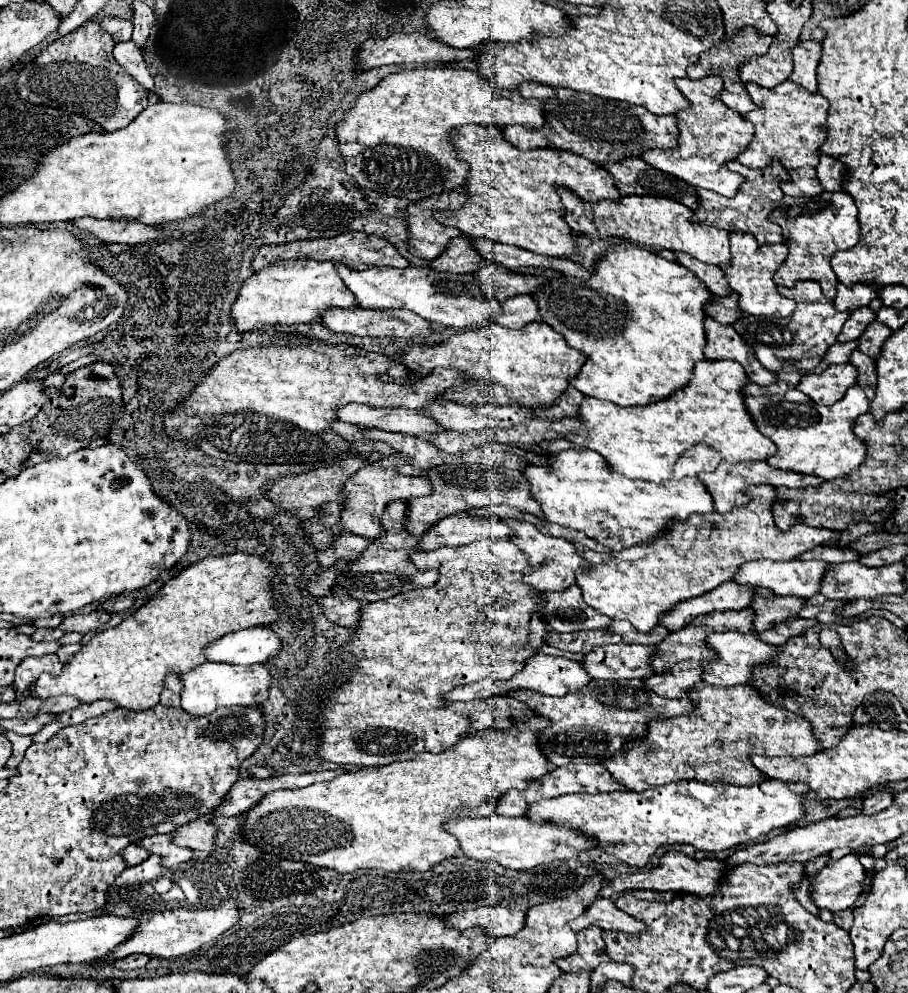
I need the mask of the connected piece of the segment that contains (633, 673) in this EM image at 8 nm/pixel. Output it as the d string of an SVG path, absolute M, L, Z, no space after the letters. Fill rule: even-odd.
M618 643L618 645L602 645L602 647L594 647L594 651L590 651L584 657L584 667L586 671L594 677L594 679L648 679L652 675L656 675L656 671L652 669L650 661L656 655L656 647L654 645L628 645L628 643Z

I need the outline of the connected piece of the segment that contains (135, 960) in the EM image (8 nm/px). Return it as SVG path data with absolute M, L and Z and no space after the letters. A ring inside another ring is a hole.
M130 955L130 957L114 961L114 967L118 967L118 969L138 969L138 967L144 967L148 963L148 959L150 959L148 955Z

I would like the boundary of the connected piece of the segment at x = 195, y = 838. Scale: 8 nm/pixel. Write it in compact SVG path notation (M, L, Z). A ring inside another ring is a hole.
M200 817L200 819L176 829L174 843L196 849L196 851L212 853L214 843L216 843L216 833L218 833L218 827L214 823L206 823L206 817Z

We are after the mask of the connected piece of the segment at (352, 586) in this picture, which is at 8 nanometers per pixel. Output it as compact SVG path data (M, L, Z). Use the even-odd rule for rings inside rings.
M394 501L388 505L388 509L382 515L382 527L386 531L384 537L374 539L370 549L366 549L350 567L350 571L344 571L338 577L338 585L342 585L352 597L360 599L360 601L384 601L390 599L398 593L416 589L416 587L434 587L434 583L438 583L440 573L436 569L416 569L416 565L412 565L410 561L410 553L418 551L418 541L420 537L414 537L406 531L406 519L408 519L408 503L406 501Z

